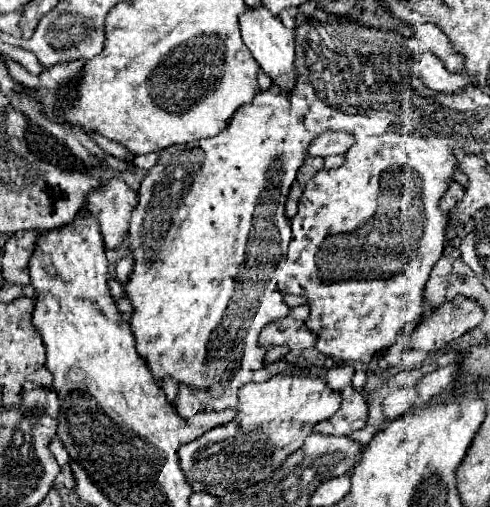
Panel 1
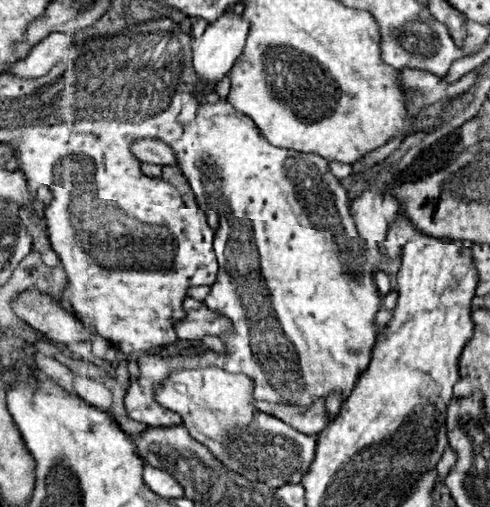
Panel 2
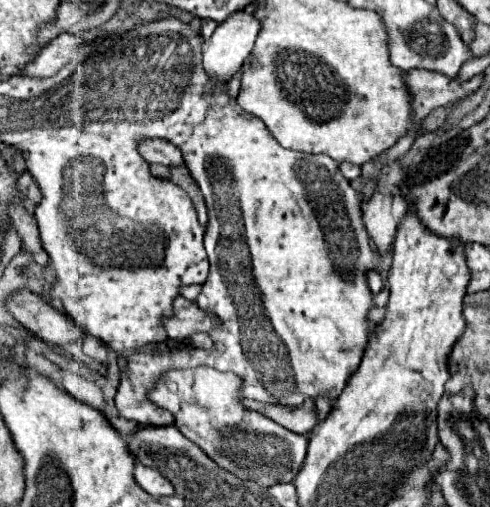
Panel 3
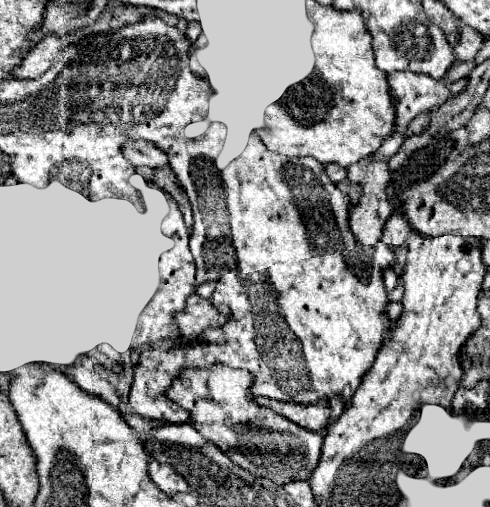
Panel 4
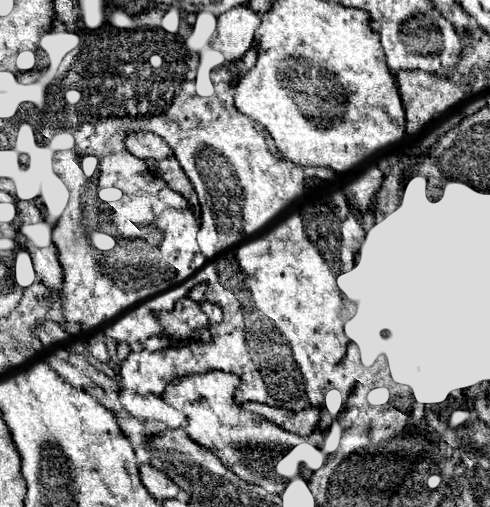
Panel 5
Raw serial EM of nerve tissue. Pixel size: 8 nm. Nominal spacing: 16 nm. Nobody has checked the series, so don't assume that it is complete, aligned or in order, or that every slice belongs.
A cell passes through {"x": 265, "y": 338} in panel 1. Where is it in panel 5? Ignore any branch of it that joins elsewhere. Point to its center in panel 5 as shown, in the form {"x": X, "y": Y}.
{"x": 188, "y": 317}

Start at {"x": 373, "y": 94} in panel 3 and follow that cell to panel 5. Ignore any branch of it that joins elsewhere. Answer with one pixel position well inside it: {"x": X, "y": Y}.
{"x": 324, "y": 90}

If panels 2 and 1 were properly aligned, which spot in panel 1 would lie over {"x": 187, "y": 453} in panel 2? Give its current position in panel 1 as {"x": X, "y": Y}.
{"x": 305, "y": 462}

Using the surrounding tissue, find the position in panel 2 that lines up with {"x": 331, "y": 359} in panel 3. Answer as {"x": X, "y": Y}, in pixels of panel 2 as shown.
{"x": 340, "y": 361}

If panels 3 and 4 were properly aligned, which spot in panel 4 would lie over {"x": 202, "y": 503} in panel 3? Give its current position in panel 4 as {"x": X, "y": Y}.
{"x": 216, "y": 500}

